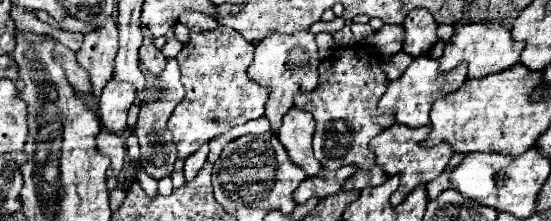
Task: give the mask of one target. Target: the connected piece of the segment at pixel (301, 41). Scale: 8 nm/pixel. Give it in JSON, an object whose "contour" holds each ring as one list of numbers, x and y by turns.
{"contour":[[310,30,294,32,294,34,272,34,266,36,256,46,254,62,248,74,262,86,270,86,270,98,266,104,266,118,272,124,272,132,276,132,282,124,282,116,294,106,294,98,298,94,312,92,318,84,318,48,314,42,314,34]]}

